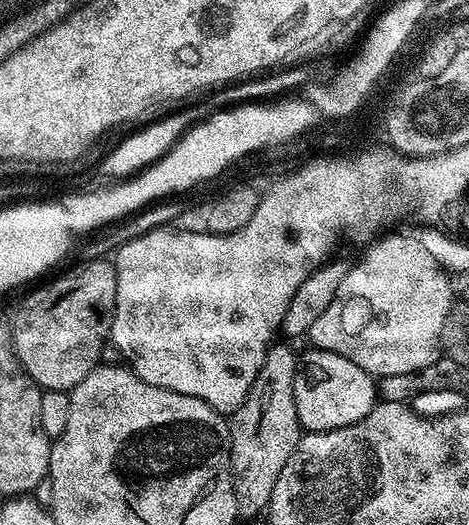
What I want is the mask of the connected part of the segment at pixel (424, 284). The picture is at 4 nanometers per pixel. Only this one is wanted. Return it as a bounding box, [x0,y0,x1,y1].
[308,236,452,378]

